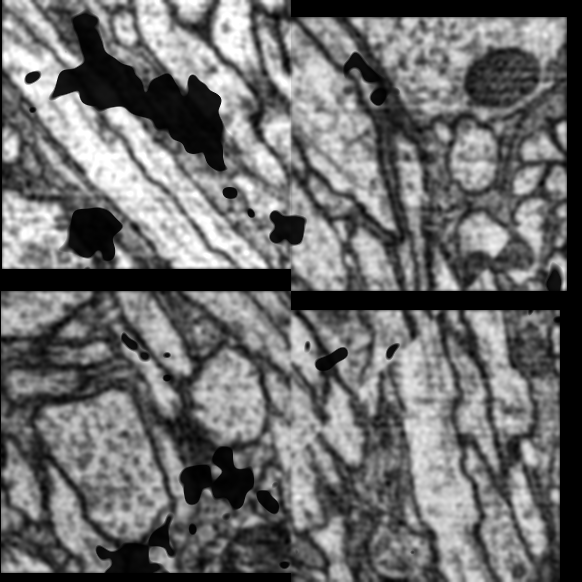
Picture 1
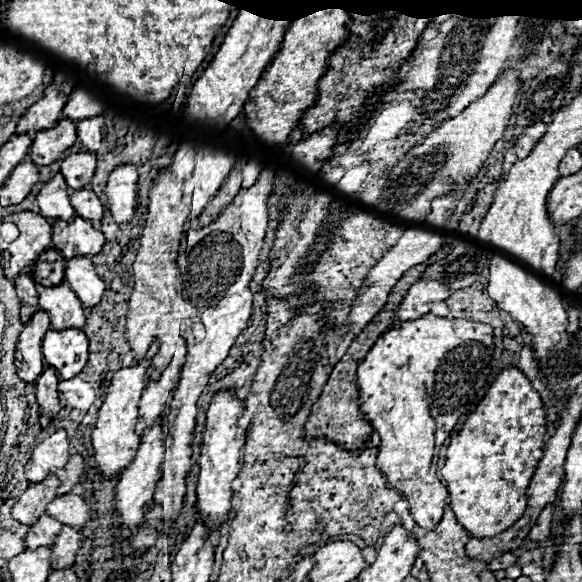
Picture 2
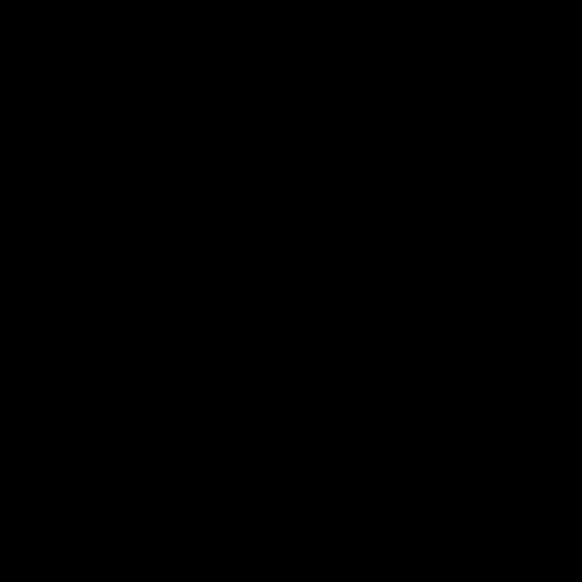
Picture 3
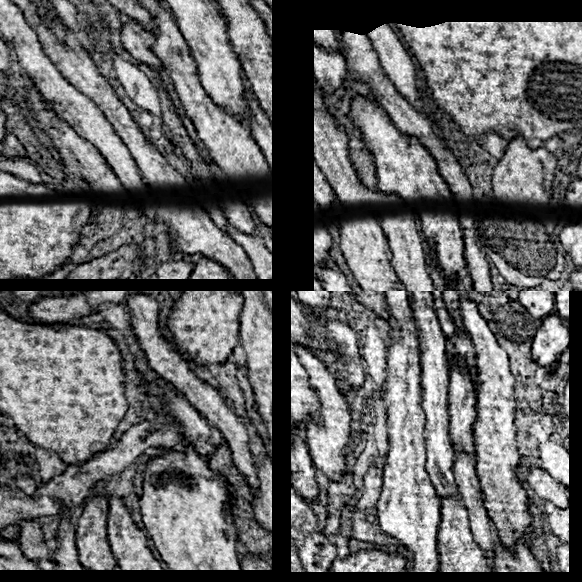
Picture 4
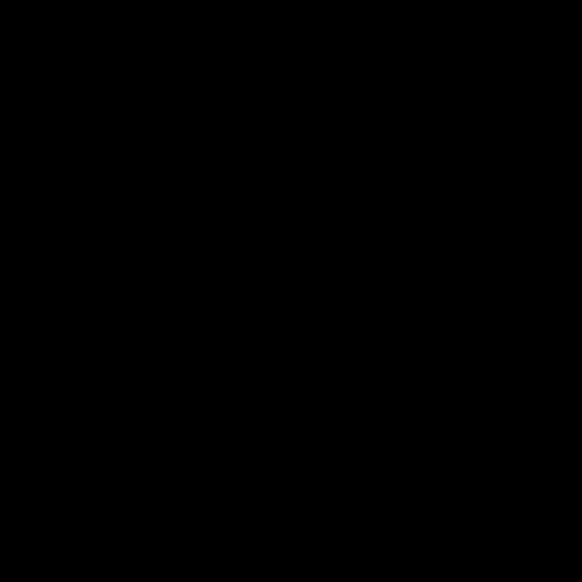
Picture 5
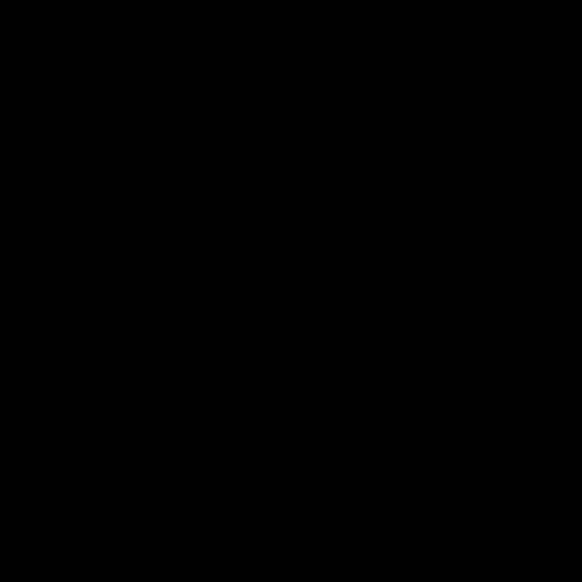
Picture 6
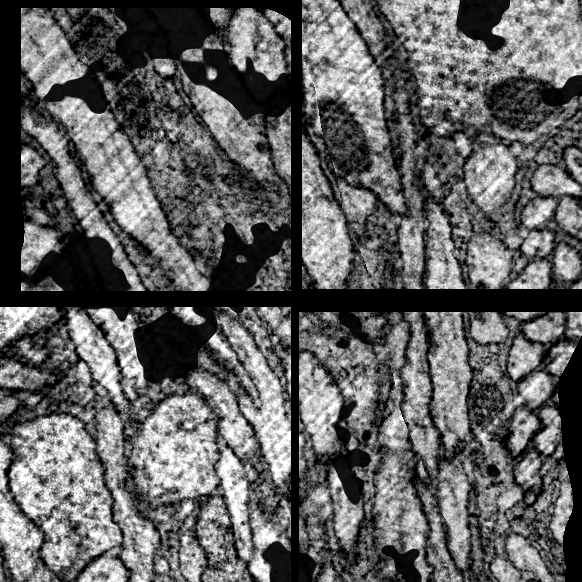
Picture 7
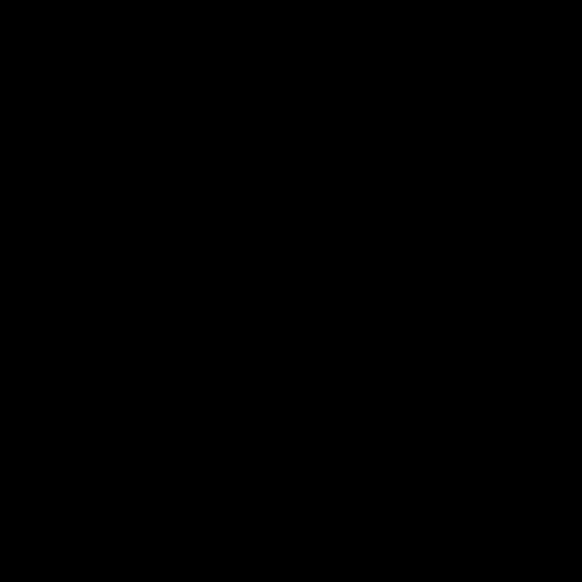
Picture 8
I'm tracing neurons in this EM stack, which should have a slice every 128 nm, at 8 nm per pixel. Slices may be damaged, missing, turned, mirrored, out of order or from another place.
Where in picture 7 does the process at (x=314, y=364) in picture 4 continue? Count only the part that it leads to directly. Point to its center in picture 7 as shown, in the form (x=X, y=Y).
(x=277, y=437)

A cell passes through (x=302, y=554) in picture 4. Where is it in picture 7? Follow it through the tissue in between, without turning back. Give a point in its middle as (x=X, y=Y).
(x=237, y=491)

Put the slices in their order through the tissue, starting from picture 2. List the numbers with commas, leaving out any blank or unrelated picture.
2, 7, 1, 4

